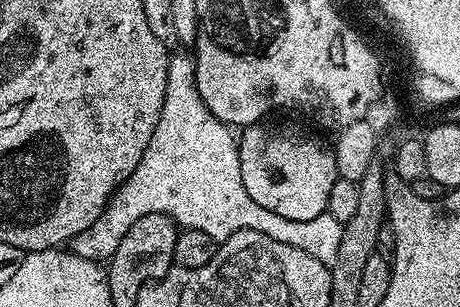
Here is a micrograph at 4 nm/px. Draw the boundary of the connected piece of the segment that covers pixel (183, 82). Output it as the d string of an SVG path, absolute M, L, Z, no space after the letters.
M174 52L167 67L167 95L163 99L163 111L159 115L159 123L155 123L155 135L151 135L151 143L147 143L147 151L143 151L143 159L139 159L139 167L123 182L112 201L105 206L105 212L79 235L75 235L67 242L68 248L75 255L83 259L91 259L98 263L108 262L115 247L131 231L131 223L143 219L143 215L162 213L176 221L181 229L204 231L211 235L215 242L222 242L235 235L235 231L250 229L259 231L263 235L271 235L271 239L279 239L279 243L291 243L291 247L299 247L307 251L307 255L315 255L319 263L333 266L335 255L339 251L339 239L343 239L342 218L332 217L332 212L326 211L315 215L315 219L296 221L283 219L283 215L275 215L275 211L267 211L267 207L259 207L251 195L247 195L247 187L243 187L243 171L239 171L238 138L234 130L224 125L211 111L207 111L207 103L197 90L195 83L195 60L185 53Z

